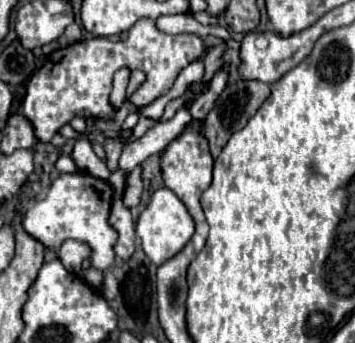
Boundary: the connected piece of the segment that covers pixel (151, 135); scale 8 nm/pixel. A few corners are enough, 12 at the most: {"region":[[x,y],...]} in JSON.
{"region":[[189,108],[127,144],[109,184],[123,194],[125,172],[159,154],[191,122]]}

